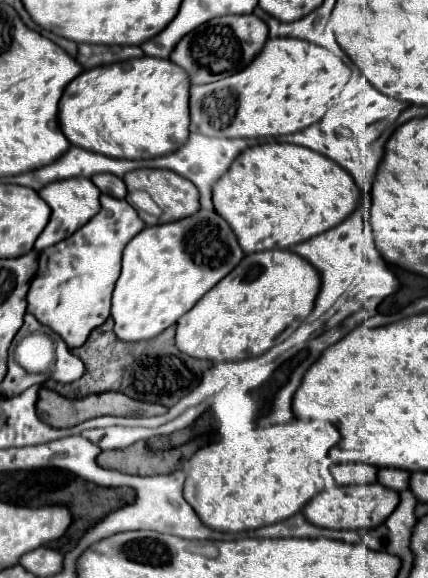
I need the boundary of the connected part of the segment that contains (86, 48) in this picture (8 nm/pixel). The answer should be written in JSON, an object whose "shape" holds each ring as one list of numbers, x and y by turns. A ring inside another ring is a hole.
{"shape":[[79,44,77,60,79,64,87,68,113,64,121,60,129,60,135,56,143,56,139,46,99,46,99,44]]}

